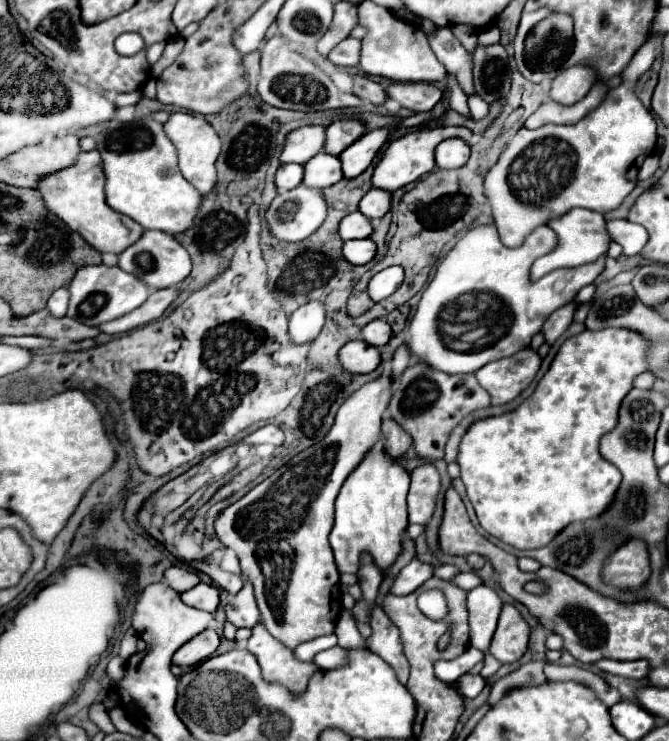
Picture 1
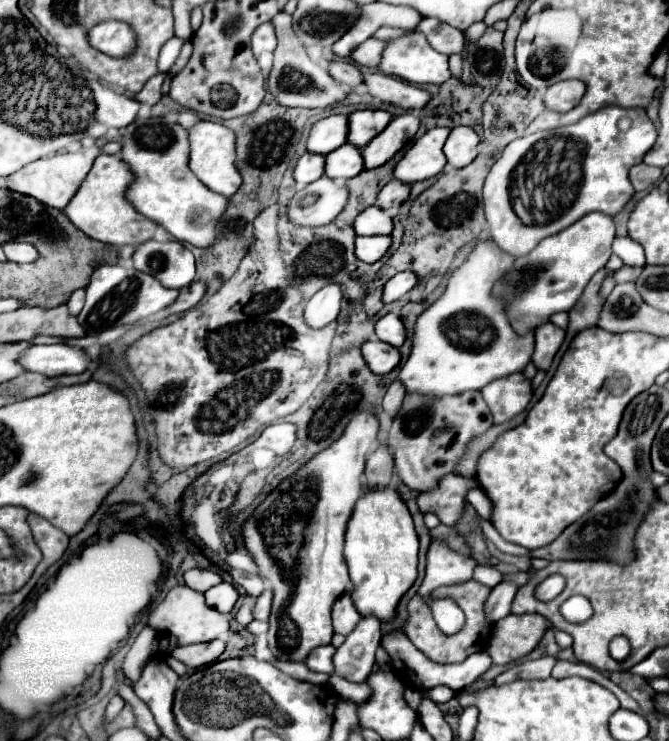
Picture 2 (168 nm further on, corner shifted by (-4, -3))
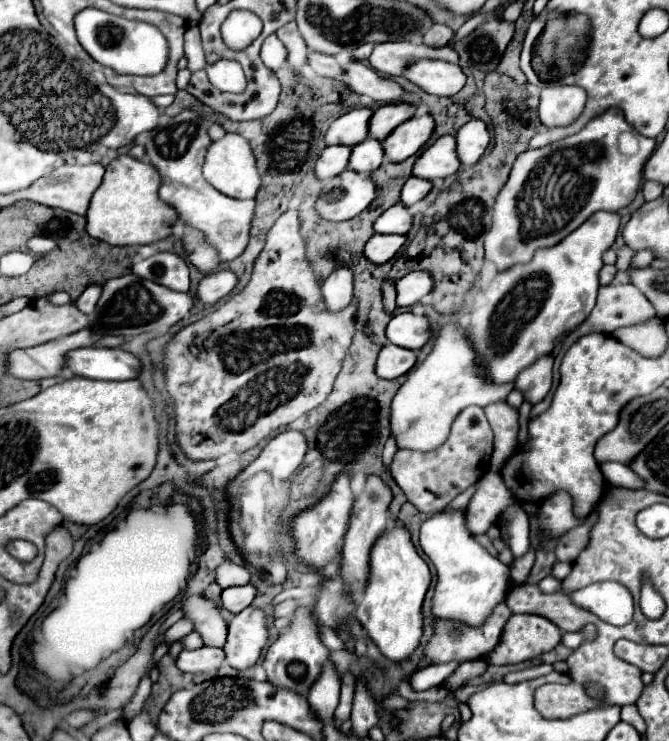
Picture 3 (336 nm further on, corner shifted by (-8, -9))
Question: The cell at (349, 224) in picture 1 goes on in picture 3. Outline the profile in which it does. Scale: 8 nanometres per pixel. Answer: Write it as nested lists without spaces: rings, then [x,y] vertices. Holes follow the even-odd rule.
[[[399,202],[379,216],[379,220],[375,222],[375,232],[379,232],[379,234],[407,234],[411,230],[411,226],[413,226],[413,216]]]

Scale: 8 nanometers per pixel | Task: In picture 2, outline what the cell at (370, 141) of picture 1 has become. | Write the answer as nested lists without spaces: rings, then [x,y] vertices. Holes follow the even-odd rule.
[[[401,114],[389,122],[389,126],[377,134],[363,150],[363,170],[379,168],[391,156],[395,156],[415,134],[419,128],[419,120],[413,114]]]

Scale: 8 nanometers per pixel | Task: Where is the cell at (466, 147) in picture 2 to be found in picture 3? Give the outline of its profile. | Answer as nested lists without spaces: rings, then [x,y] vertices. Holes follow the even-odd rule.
[[[469,120],[465,126],[459,128],[457,132],[457,152],[461,158],[461,164],[471,166],[477,164],[483,152],[489,146],[489,130],[483,120]]]

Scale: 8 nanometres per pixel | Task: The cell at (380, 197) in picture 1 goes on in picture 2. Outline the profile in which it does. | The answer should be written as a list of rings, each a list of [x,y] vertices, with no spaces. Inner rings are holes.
[[[391,180],[381,188],[377,196],[377,206],[381,210],[397,210],[407,198],[409,198],[409,186],[399,180]]]

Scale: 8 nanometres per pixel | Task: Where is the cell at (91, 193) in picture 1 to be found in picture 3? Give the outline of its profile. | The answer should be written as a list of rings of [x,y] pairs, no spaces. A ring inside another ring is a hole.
[[[129,154],[115,158],[107,166],[103,184],[97,188],[87,210],[87,232],[113,246],[141,246],[167,238],[179,216],[173,206],[159,198],[159,184],[161,176],[155,172],[155,166]]]

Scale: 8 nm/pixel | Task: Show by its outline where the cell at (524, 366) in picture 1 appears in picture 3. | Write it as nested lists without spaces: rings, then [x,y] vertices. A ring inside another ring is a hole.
[[[505,402],[505,404],[487,406],[485,416],[493,428],[493,434],[495,434],[495,450],[493,450],[489,466],[493,472],[499,472],[505,466],[505,462],[515,454],[515,450],[519,448],[519,442],[517,442],[519,414],[515,408],[511,408]]]

